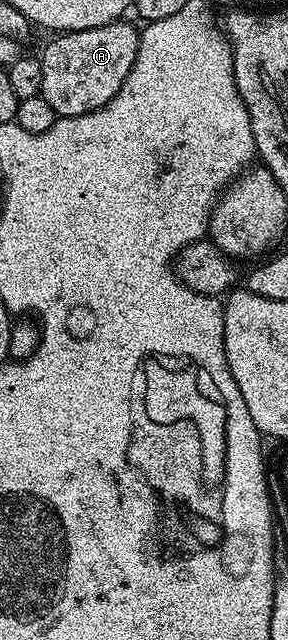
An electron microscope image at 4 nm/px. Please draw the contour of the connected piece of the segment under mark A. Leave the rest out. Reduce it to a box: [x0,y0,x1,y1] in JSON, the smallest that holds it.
[41,21,141,116]

